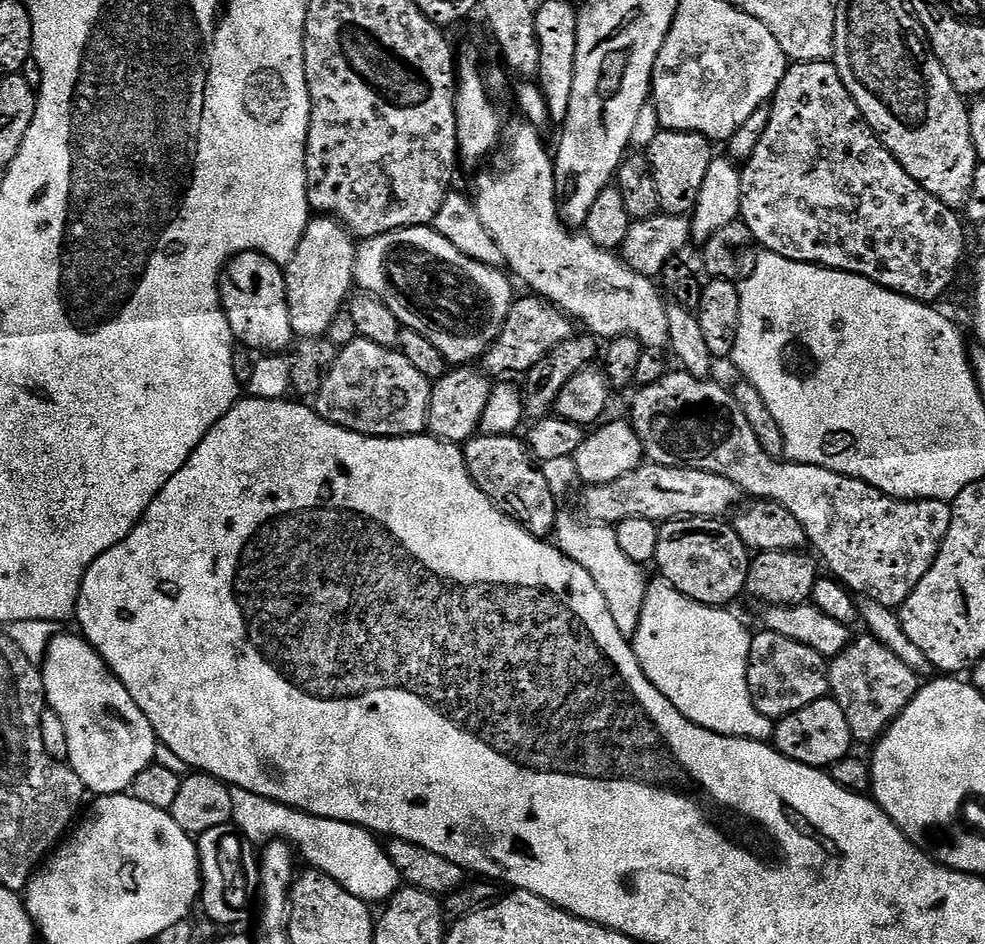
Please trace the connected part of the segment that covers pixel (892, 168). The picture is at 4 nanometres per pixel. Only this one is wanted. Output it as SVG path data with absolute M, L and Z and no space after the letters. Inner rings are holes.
M827 60L793 63L788 73L782 78L776 95L772 97L770 107L772 113L770 122L766 126L766 134L762 134L762 142L758 142L758 150L754 150L754 154L743 165L740 174L742 178L740 220L749 227L752 240L756 244L760 243L759 247L765 252L773 252L782 258L790 258L794 262L819 264L822 268L858 274L886 290L917 300L919 304L935 305L936 300L942 299L947 294L948 287L955 282L956 271L964 260L965 221L958 215L957 209L946 207L941 200L934 198L934 194L930 194L914 178L910 178L906 170L902 170L902 166L893 158L890 150L886 150L886 146L872 131L872 127L864 121L864 115L860 113L854 98L846 90L835 63Z

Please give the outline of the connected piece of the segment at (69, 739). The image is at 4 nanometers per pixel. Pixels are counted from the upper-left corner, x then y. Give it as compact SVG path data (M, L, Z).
M58 634L52 639L48 652L44 655L42 675L47 707L54 714L58 714L58 718L62 718L62 726L66 726L67 763L71 771L76 772L85 789L96 796L127 793L134 778L138 778L138 774L142 774L142 770L146 770L149 764L155 761L158 747L156 732L150 726L146 714L138 710L138 702L130 698L126 686L122 686L122 682L113 676L106 662L94 650L94 646L90 646L79 634Z

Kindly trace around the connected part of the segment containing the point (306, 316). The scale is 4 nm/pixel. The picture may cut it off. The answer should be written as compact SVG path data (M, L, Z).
M331 218L309 219L302 242L298 242L298 250L290 253L284 268L293 337L306 340L327 337L330 322L345 311L346 301L353 295L356 250L353 237L340 221Z

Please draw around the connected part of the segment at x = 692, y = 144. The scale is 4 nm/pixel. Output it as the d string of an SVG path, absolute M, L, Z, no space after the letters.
M662 130L646 150L648 167L658 182L660 210L666 216L688 216L698 202L702 182L706 179L706 170L714 158L713 145L705 136L697 132L670 132Z

